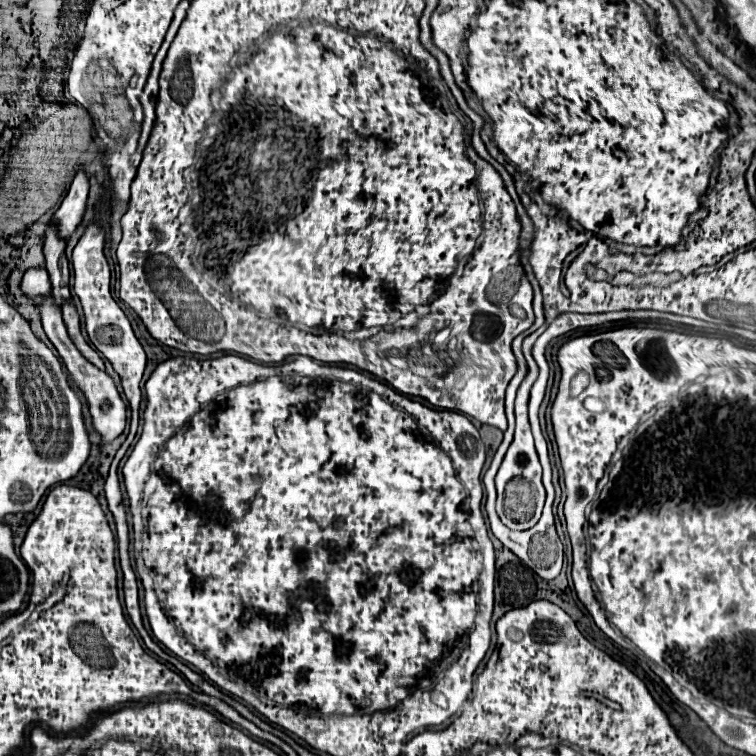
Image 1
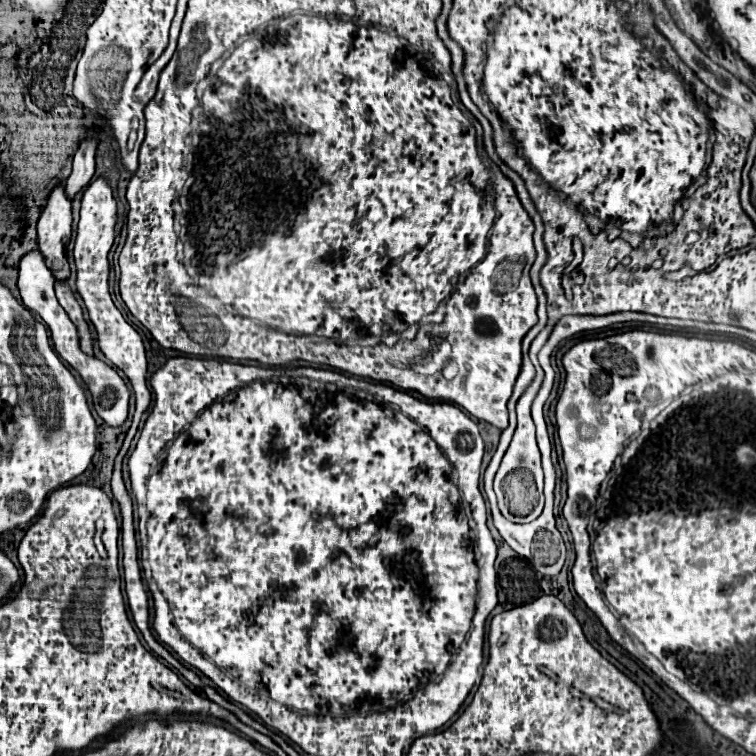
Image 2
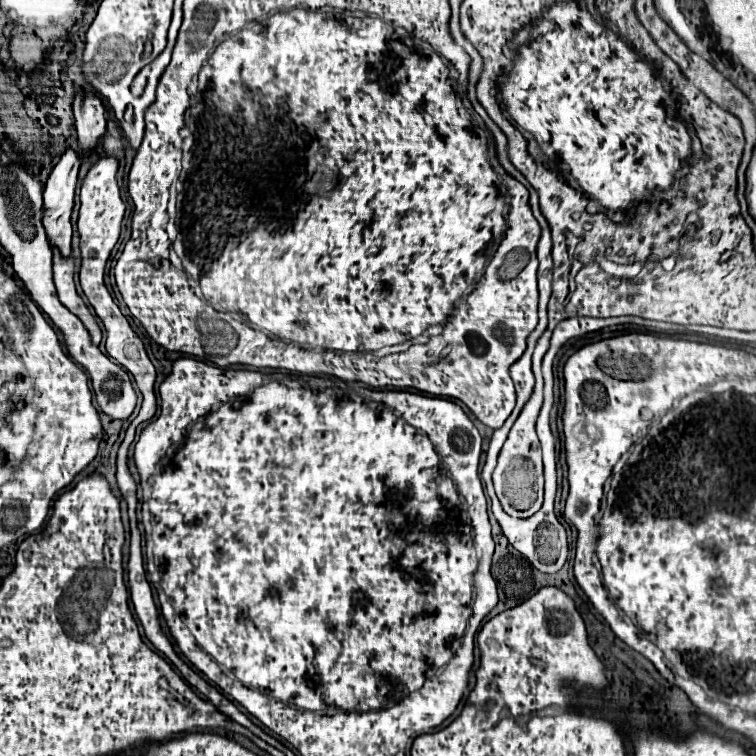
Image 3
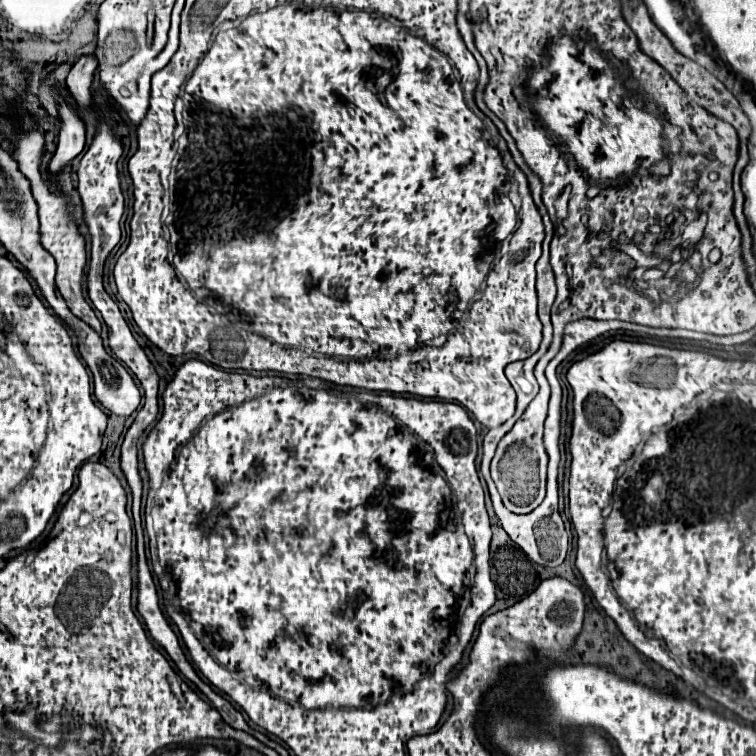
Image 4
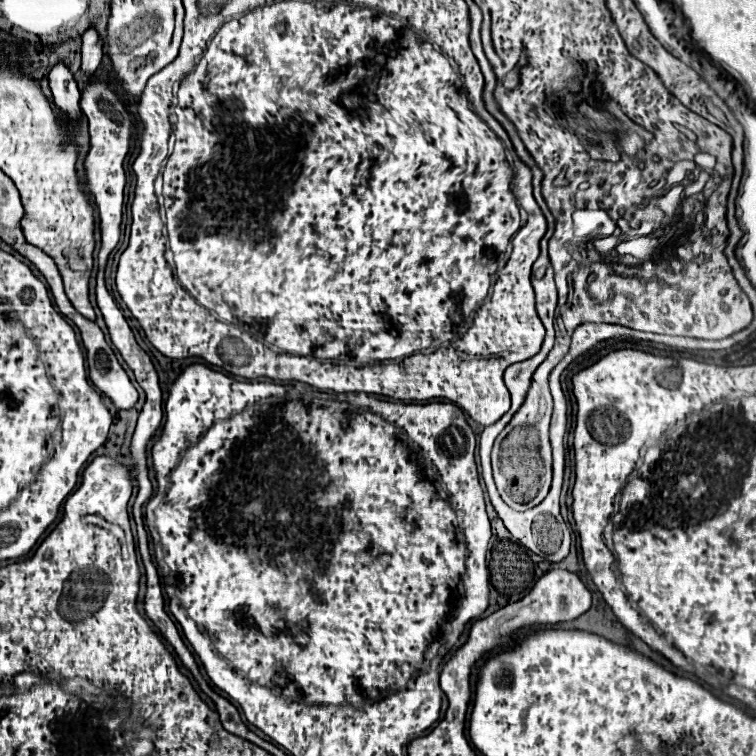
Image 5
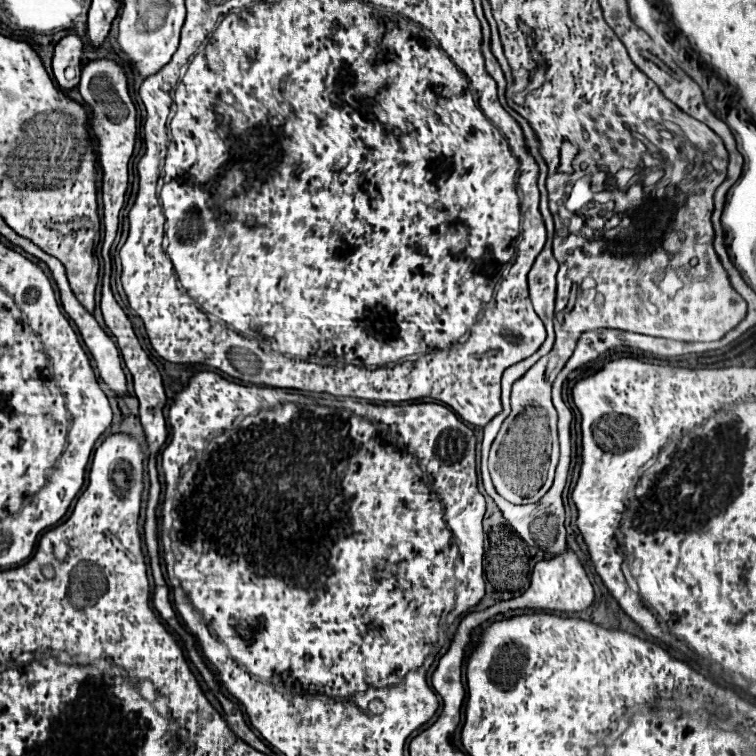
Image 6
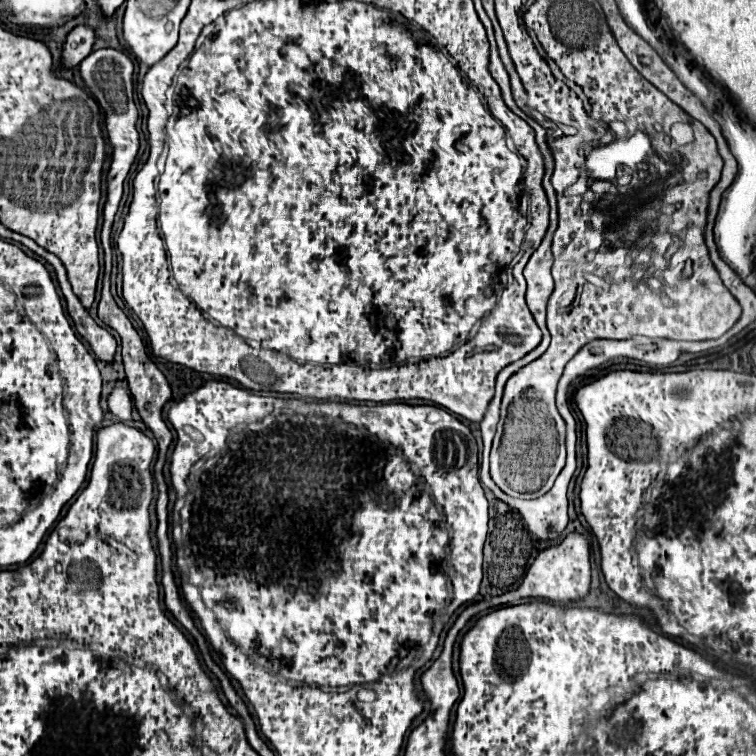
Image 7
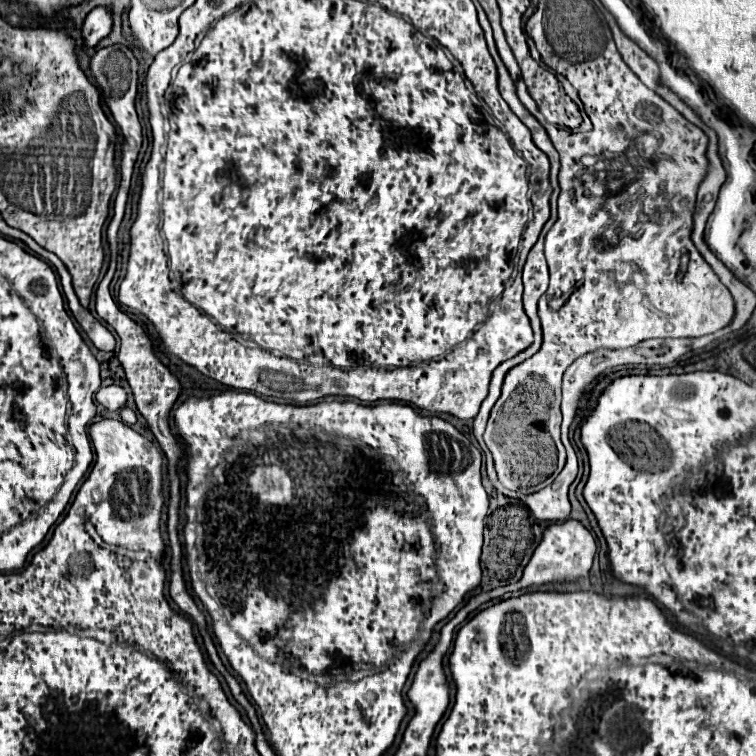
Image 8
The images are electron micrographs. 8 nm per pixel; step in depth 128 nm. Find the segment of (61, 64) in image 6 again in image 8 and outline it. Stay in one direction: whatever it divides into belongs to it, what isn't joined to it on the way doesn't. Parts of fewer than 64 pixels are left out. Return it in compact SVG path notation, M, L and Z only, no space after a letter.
M104 6L94 8L82 24L84 48L86 50L94 48L102 38L106 38L110 34L110 28L112 28L112 16L110 16L108 8L104 8Z

